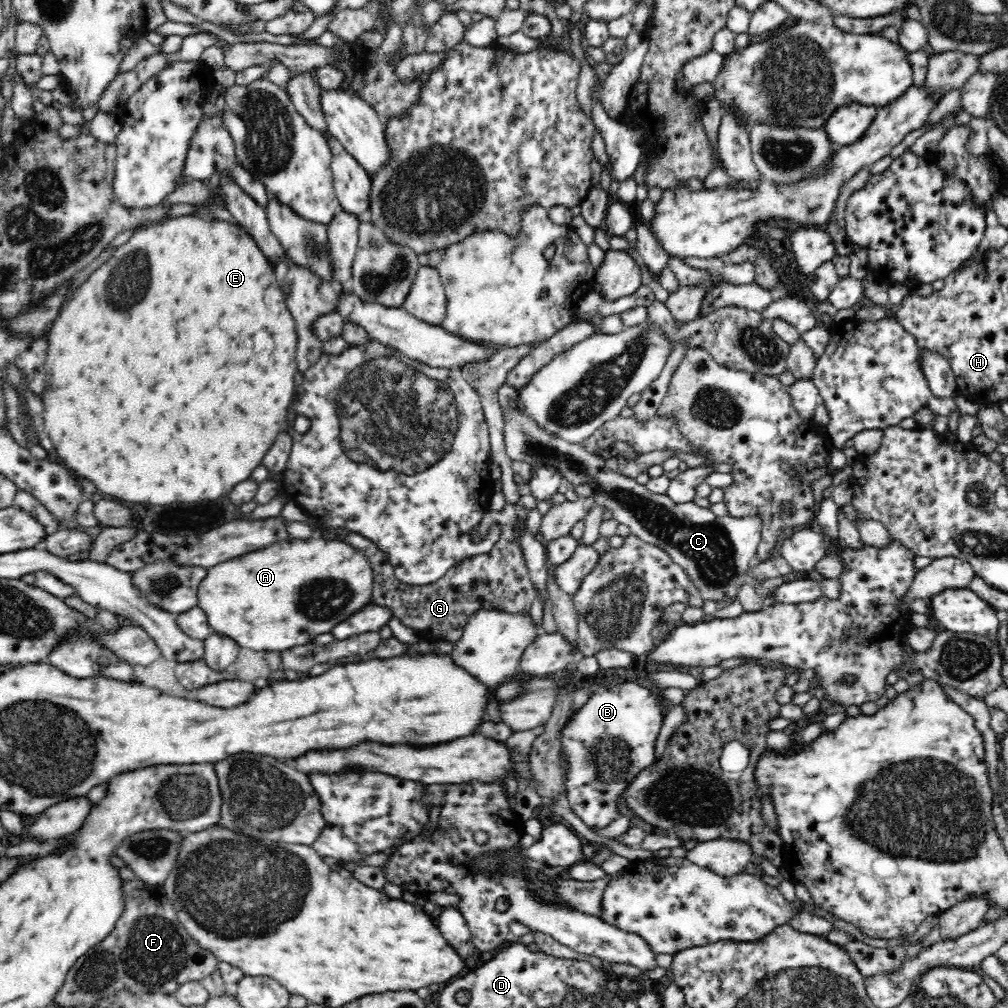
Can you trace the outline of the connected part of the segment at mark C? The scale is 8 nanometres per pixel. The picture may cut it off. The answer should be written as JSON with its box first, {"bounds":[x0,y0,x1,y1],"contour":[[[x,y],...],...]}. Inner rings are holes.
{"bounds":[504,406,762,602],"contour":[[[509,406],[507,416],[504,418],[504,438],[506,452],[512,460],[523,460],[529,465],[552,465],[562,473],[565,480],[572,482],[577,496],[592,496],[595,504],[604,505],[612,510],[613,518],[620,524],[630,527],[631,535],[644,540],[646,543],[655,544],[662,548],[672,559],[690,576],[690,579],[700,590],[704,600],[720,602],[720,600],[736,600],[737,589],[742,584],[749,584],[748,570],[751,568],[758,546],[761,542],[762,515],[745,517],[716,517],[710,509],[698,507],[694,502],[676,504],[667,494],[650,492],[645,485],[638,484],[628,476],[620,476],[619,472],[611,470],[604,465],[604,461],[588,452],[582,444],[570,444],[557,435],[542,429],[533,419],[524,413],[520,407]]]}

